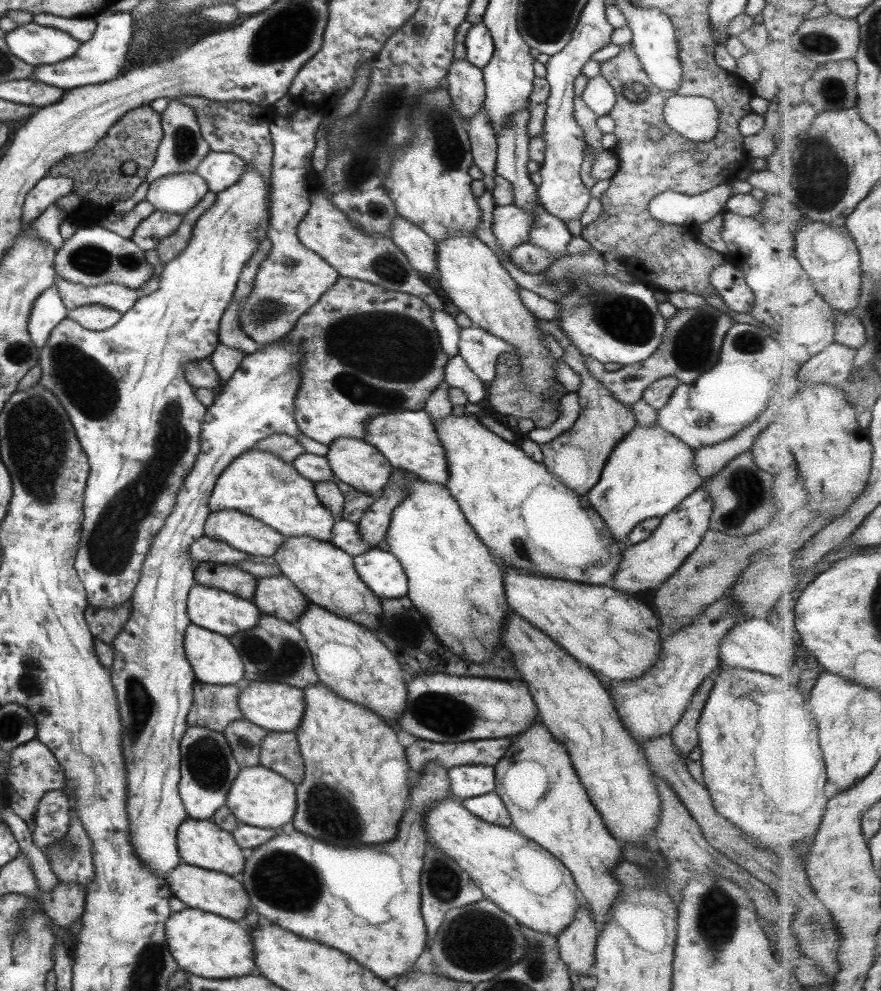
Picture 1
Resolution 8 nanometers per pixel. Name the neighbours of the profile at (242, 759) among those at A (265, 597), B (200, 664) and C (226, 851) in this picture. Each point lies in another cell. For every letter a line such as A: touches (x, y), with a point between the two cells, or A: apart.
A: apart
B: apart
C: apart

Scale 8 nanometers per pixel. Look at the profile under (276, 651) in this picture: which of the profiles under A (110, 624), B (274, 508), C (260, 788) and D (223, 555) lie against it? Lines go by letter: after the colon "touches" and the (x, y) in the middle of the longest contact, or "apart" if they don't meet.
A: apart
B: apart
C: apart
D: apart

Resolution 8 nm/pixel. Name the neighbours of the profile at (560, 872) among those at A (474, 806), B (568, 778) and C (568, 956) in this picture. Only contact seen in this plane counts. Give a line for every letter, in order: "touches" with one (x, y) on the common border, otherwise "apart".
A: touches (478, 818)
B: touches (551, 854)
C: touches (572, 919)

